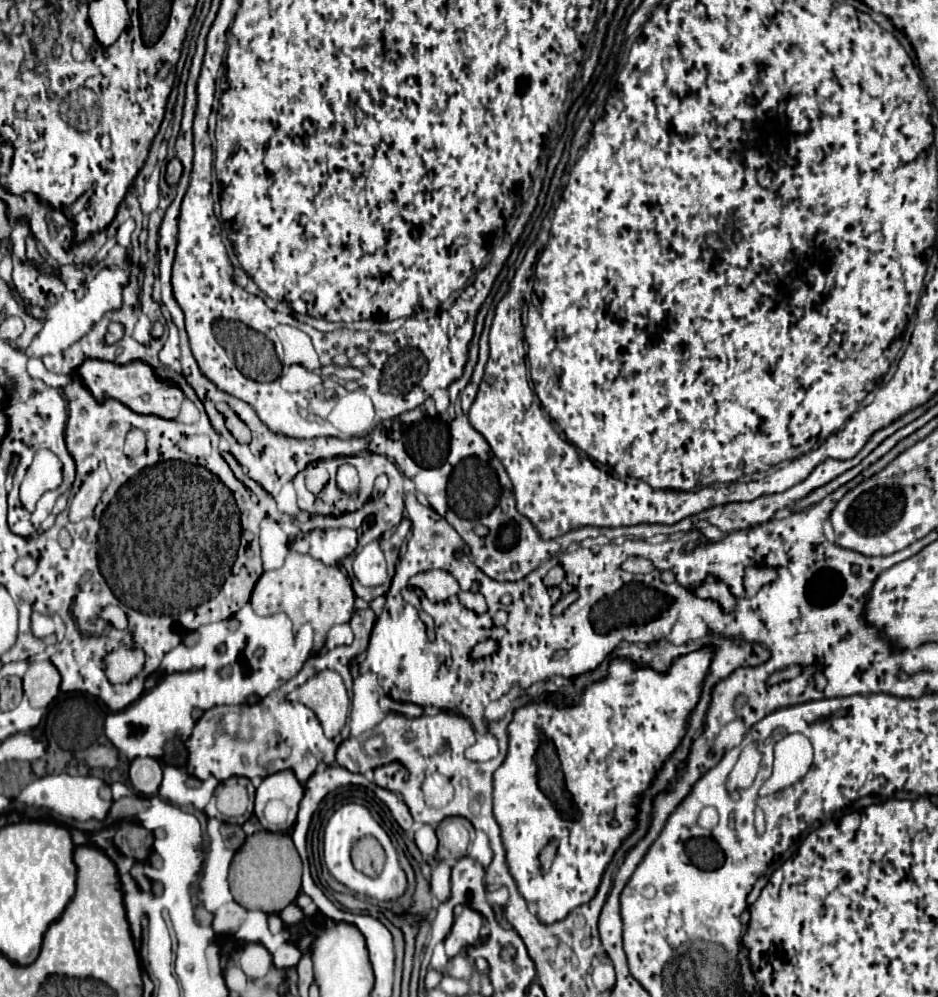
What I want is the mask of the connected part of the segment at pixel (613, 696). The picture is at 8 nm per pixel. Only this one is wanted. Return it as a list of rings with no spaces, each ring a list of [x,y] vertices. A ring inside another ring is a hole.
[[[704,648],[700,652],[692,652],[688,656],[680,656],[668,674],[658,674],[650,668],[634,668],[634,664],[630,660],[612,660],[610,662],[610,670],[608,670],[608,678],[602,680],[602,682],[596,682],[592,684],[584,696],[582,696],[582,702],[578,706],[572,706],[572,708],[564,708],[564,710],[554,710],[552,704],[548,702],[532,702],[524,708],[518,708],[514,712],[514,720],[512,724],[508,726],[508,732],[510,732],[510,748],[508,748],[508,756],[504,760],[504,764],[494,772],[494,816],[496,816],[496,822],[500,824],[500,830],[502,830],[502,840],[504,840],[504,848],[506,848],[506,860],[510,864],[510,872],[518,884],[518,890],[522,892],[522,896],[528,900],[528,902],[536,902],[538,904],[538,918],[544,922],[544,924],[552,924],[556,920],[562,920],[570,910],[574,910],[576,906],[588,902],[594,892],[598,890],[598,884],[600,884],[600,878],[604,874],[604,868],[608,866],[608,862],[612,860],[614,852],[618,850],[620,842],[634,830],[634,816],[636,816],[636,808],[634,804],[638,802],[640,794],[650,786],[652,778],[654,778],[654,772],[664,764],[664,760],[674,752],[674,748],[680,744],[684,732],[686,732],[686,720],[688,720],[688,714],[692,712],[692,708],[696,706],[698,702],[698,696],[700,696],[700,688],[702,688],[702,682],[704,682],[704,676],[708,672],[708,666],[710,666],[710,660],[712,660],[712,650],[710,648]],[[550,740],[556,748],[558,758],[560,760],[561,768],[565,778],[566,792],[570,794],[570,800],[576,804],[580,816],[576,820],[570,820],[562,814],[562,810],[554,804],[552,798],[548,798],[542,790],[540,790],[540,784],[538,784],[538,764],[536,764],[536,750],[542,746],[542,742]]]

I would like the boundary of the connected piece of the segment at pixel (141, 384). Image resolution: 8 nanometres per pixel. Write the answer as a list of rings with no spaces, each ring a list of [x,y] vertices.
[[[84,360],[76,368],[76,376],[82,380],[82,384],[92,392],[92,396],[98,402],[114,398],[138,414],[156,414],[162,418],[176,418],[180,404],[184,400],[184,394],[178,388],[174,388],[174,384],[158,380],[154,376],[154,370],[148,364],[142,364],[138,360],[126,366],[102,362],[102,360]]]

